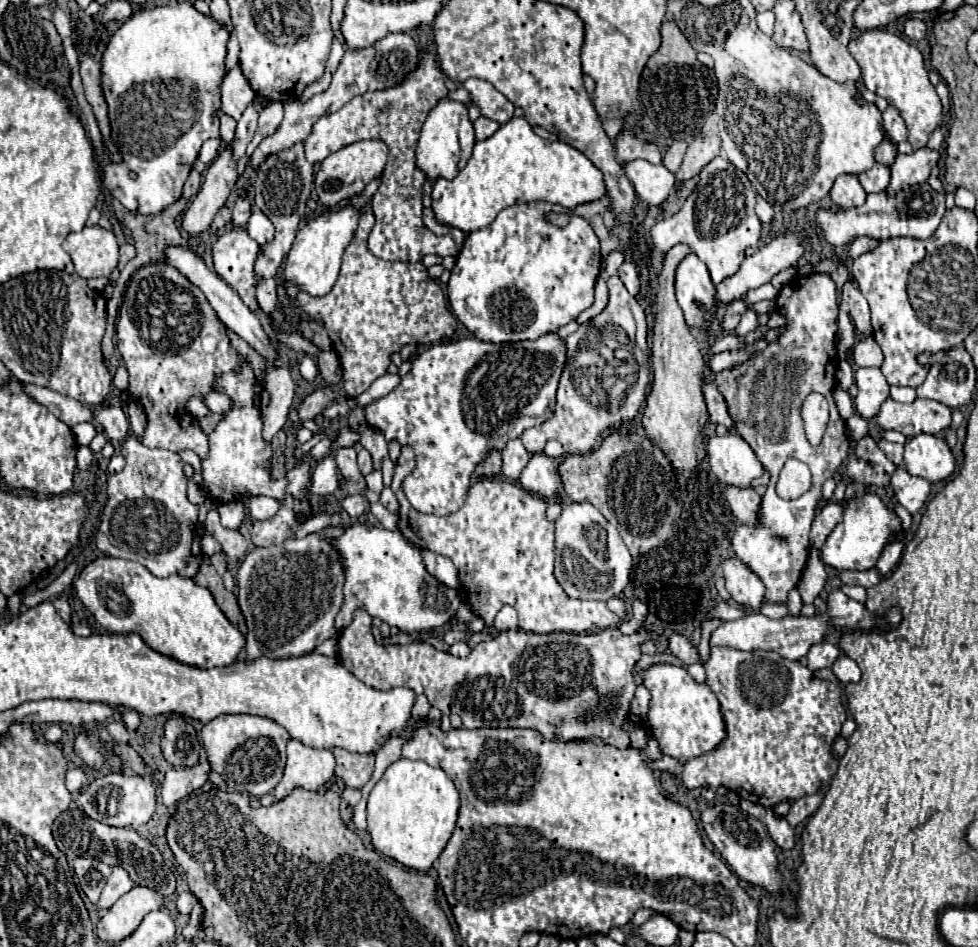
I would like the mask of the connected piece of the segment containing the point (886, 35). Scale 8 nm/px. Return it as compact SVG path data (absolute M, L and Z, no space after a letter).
M868 30L862 32L858 38L850 40L848 52L862 68L862 78L866 88L886 98L888 104L892 104L900 112L900 116L906 122L908 142L912 144L912 148L924 148L930 134L940 124L942 104L934 86L928 80L924 58L918 52L918 48L886 30Z

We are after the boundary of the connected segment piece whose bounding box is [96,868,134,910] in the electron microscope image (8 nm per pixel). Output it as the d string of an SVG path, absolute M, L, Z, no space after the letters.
M114 868L110 880L106 882L106 886L104 886L104 890L102 890L102 896L100 896L98 904L96 904L96 908L98 908L98 910L108 910L108 908L110 908L122 894L126 894L132 886L134 886L134 882L130 882L130 876L126 874L126 870Z

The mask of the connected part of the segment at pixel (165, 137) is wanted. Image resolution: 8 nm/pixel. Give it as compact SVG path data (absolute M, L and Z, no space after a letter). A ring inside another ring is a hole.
M184 2L134 12L106 44L100 66L102 92L108 104L110 140L118 146L122 160L102 164L102 184L130 212L154 216L174 204L182 196L182 186L202 142L218 136L218 116L214 114L220 106L218 88L224 76L226 42L228 32L212 16L202 16L192 4ZM128 146L142 146L142 158L134 156ZM130 170L138 174L136 180L128 176Z

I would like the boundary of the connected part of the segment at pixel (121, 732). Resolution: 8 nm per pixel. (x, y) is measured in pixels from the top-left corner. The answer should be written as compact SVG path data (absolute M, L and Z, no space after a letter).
M110 722L110 726L108 726L108 734L110 734L116 742L124 742L124 744L128 744L128 740L130 740L130 734L128 734L128 730L126 730L126 726L124 726L122 722Z

